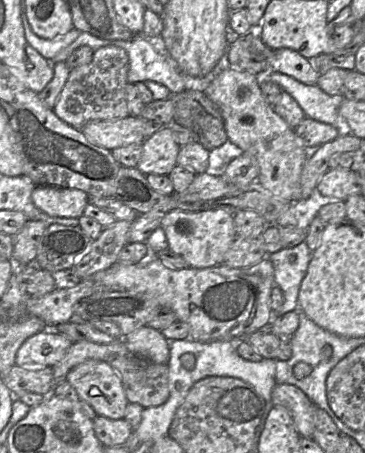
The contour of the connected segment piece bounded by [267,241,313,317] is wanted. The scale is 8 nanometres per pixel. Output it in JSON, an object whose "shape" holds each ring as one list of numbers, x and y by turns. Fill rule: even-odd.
{"shape":[[305,241,300,244,269,254,267,257,274,267,274,283,283,293,282,306,274,311,274,317,298,310,298,294,301,282,306,275,312,252],[295,255,295,261,290,260]]}

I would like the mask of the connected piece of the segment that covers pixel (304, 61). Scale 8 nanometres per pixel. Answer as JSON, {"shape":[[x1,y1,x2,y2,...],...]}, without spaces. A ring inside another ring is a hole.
{"shape":[[286,48,274,50,269,70,281,72,308,85,315,85,320,77,309,59]]}

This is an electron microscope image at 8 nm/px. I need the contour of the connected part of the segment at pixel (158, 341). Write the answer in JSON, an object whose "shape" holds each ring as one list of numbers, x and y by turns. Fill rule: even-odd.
{"shape":[[144,325,124,336,128,349,157,364,168,364,170,341,160,330]]}

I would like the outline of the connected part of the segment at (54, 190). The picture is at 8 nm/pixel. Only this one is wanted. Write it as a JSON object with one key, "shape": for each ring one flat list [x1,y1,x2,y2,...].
{"shape":[[37,186,32,200,39,210,49,216,79,218,89,204,89,195,78,189]]}

